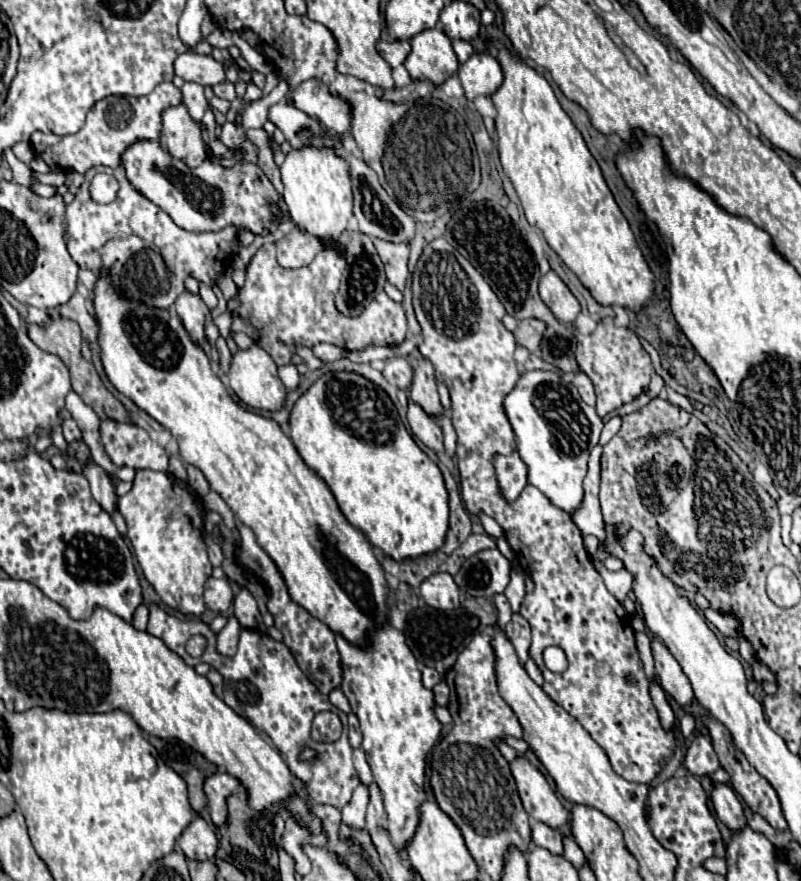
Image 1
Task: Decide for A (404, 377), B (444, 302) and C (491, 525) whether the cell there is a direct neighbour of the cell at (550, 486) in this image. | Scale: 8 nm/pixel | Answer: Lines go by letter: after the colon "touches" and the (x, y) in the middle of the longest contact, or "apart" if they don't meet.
A: apart
B: touches (507, 416)
C: apart

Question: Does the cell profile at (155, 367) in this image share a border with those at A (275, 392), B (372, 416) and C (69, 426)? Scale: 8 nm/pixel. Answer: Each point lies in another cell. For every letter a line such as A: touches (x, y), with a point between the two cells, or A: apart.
A: touches (227, 386)
B: touches (329, 489)
C: apart

